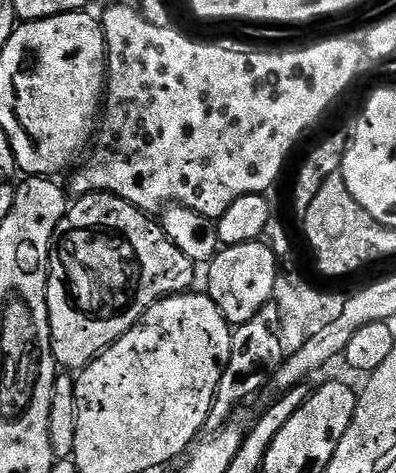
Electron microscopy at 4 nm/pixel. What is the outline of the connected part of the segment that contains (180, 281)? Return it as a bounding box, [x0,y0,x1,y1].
[46,193,196,371]

